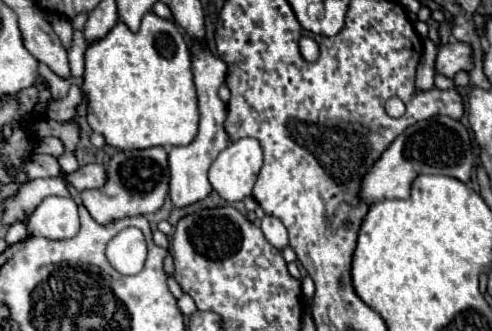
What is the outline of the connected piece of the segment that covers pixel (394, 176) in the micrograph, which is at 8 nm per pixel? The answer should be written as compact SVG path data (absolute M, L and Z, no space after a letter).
M437 115L411 125L391 143L391 147L365 175L361 183L361 197L367 203L375 203L381 199L407 199L411 193L411 183L419 175L445 175L469 183L473 167L475 155L467 127L461 121Z

